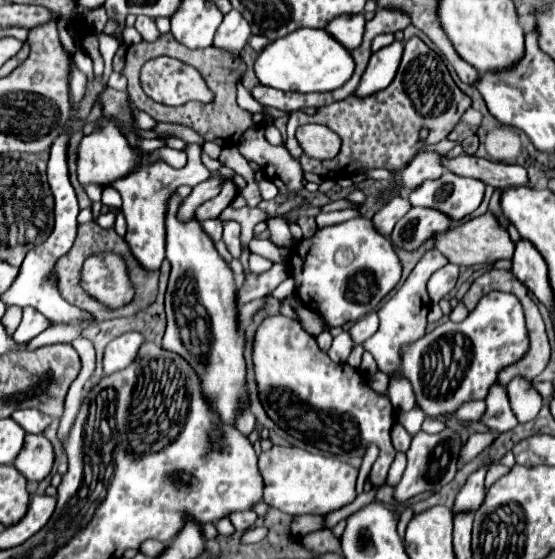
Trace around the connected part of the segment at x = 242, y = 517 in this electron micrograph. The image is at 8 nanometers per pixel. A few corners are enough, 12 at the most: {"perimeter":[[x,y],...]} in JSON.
{"perimeter":[[254,510],[234,512],[230,520],[236,532],[246,532],[258,520]]}

